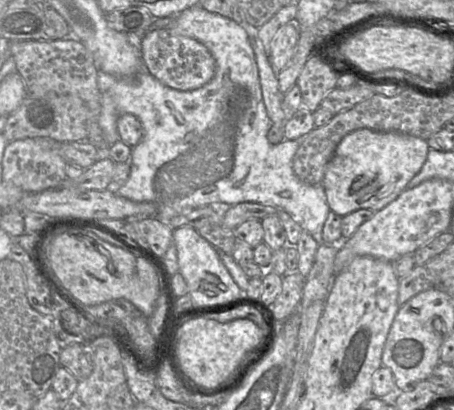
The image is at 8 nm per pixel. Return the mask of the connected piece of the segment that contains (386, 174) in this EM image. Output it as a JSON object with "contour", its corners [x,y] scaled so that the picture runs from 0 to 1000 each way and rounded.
{"contour":[[[797,312],[764,327],[720,400],[709,444],[727,512],[751,529],[793,510],[837,515],[896,459],[943,368],[938,341],[879,322]]]}

